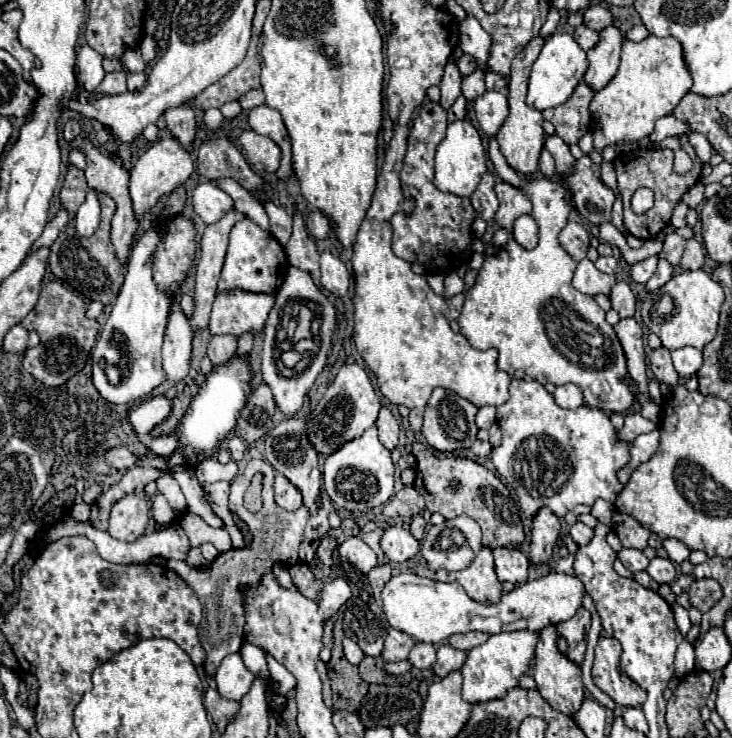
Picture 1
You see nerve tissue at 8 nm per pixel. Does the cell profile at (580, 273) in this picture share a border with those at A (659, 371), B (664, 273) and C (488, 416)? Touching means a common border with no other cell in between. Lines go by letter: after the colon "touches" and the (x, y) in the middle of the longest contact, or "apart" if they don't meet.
A: apart
B: apart
C: apart

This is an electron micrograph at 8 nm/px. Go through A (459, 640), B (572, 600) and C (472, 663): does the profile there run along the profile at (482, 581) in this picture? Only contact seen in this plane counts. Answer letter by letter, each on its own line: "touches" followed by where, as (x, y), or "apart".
A: apart
B: touches (471, 597)
C: apart

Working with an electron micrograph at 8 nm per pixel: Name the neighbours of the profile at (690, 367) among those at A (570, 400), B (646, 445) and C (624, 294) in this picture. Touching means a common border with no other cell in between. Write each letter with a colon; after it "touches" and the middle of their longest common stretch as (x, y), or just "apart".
A: apart
B: apart
C: apart

